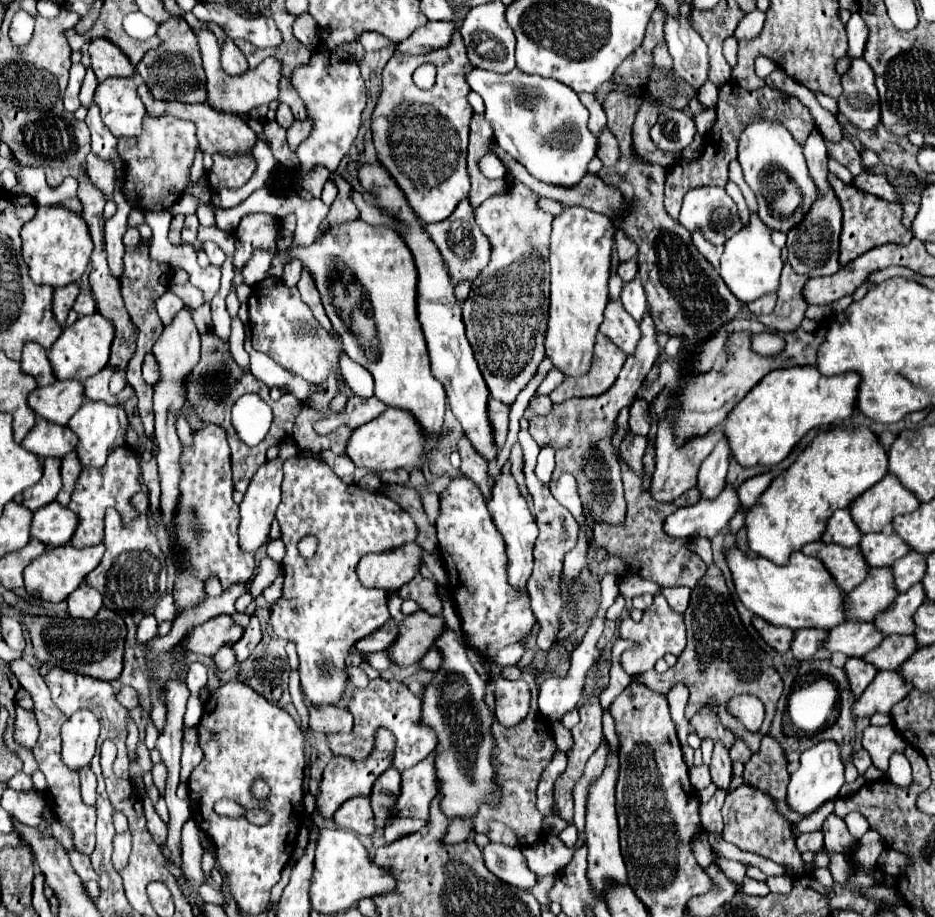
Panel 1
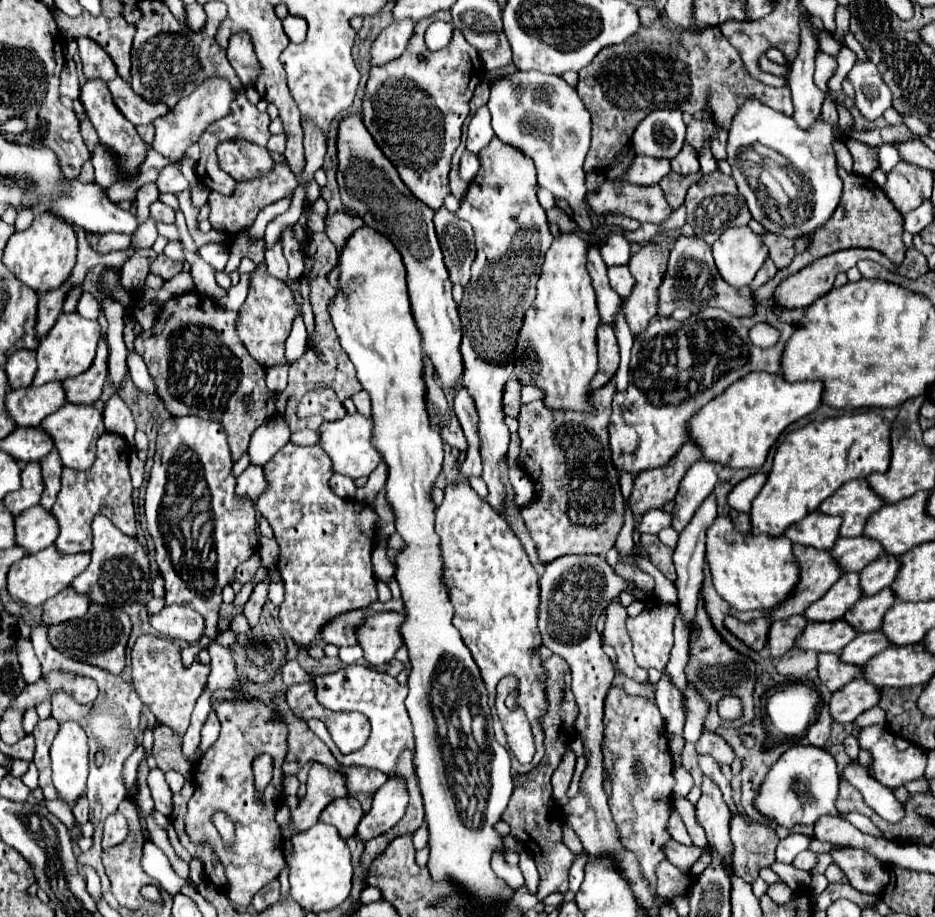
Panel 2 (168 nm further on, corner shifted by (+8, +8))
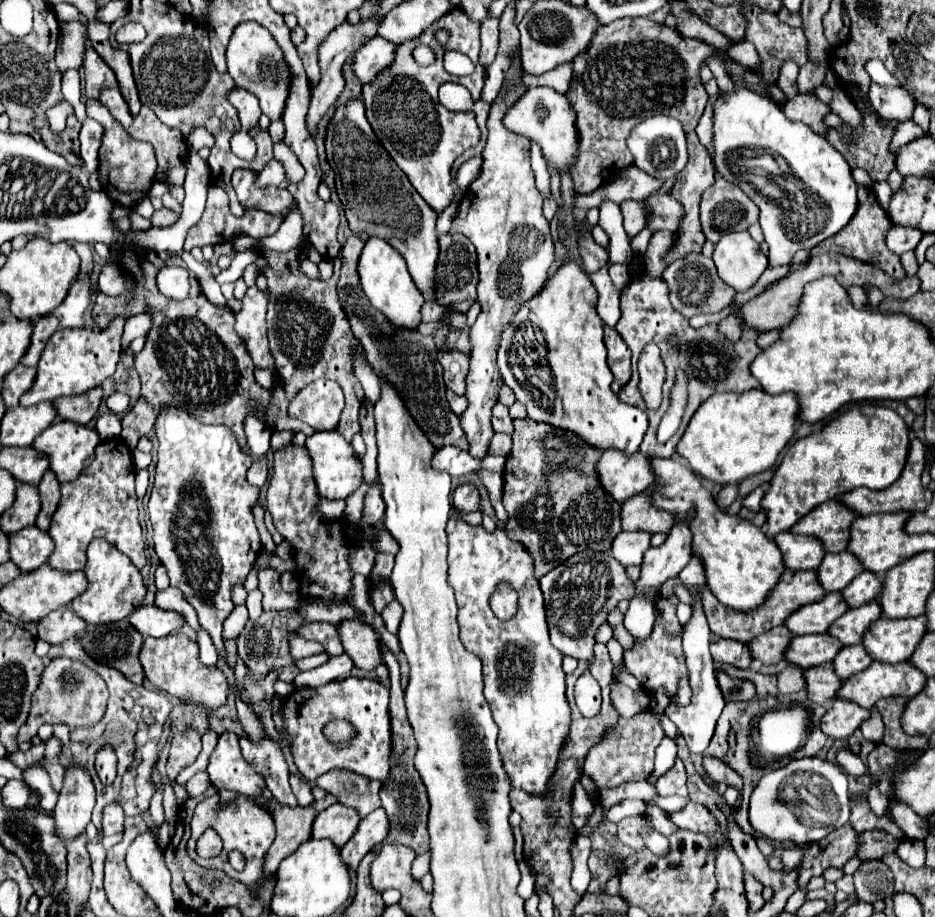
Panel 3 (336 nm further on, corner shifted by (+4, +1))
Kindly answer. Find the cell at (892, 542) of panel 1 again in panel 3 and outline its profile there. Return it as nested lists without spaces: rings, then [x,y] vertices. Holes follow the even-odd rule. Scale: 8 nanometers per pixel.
[[[844,550],[838,554],[826,554],[822,564],[818,566],[818,578],[826,592],[844,590],[860,572],[860,560],[852,556],[852,552]]]

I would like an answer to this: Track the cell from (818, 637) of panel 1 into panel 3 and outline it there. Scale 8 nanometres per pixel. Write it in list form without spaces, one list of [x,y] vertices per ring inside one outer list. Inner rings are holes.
[[[776,626],[748,642],[748,648],[752,652],[752,658],[764,664],[778,664],[780,660],[784,660],[784,652],[788,650],[790,640],[792,632],[784,626]]]

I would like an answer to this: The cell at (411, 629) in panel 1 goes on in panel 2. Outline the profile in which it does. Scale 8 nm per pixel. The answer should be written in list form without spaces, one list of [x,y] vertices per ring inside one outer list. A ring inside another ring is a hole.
[[[368,613],[364,621],[356,627],[358,645],[364,651],[364,659],[370,665],[388,663],[396,649],[402,645],[398,625],[402,623],[402,613]]]

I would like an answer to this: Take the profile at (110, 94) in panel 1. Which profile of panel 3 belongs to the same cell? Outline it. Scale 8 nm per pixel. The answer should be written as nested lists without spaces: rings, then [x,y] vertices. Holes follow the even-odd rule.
[[[92,98],[86,100],[86,114],[104,126],[104,136],[102,136],[102,146],[100,146],[100,156],[98,156],[100,158],[98,174],[100,174],[102,190],[120,206],[132,208],[138,198],[146,196],[146,192],[150,190],[150,186],[154,182],[158,164],[154,158],[152,146],[132,140],[132,136],[128,136],[128,132],[124,128],[120,128],[120,124],[116,124],[116,120],[112,120],[112,116],[108,116],[108,110],[98,100],[92,100]]]

